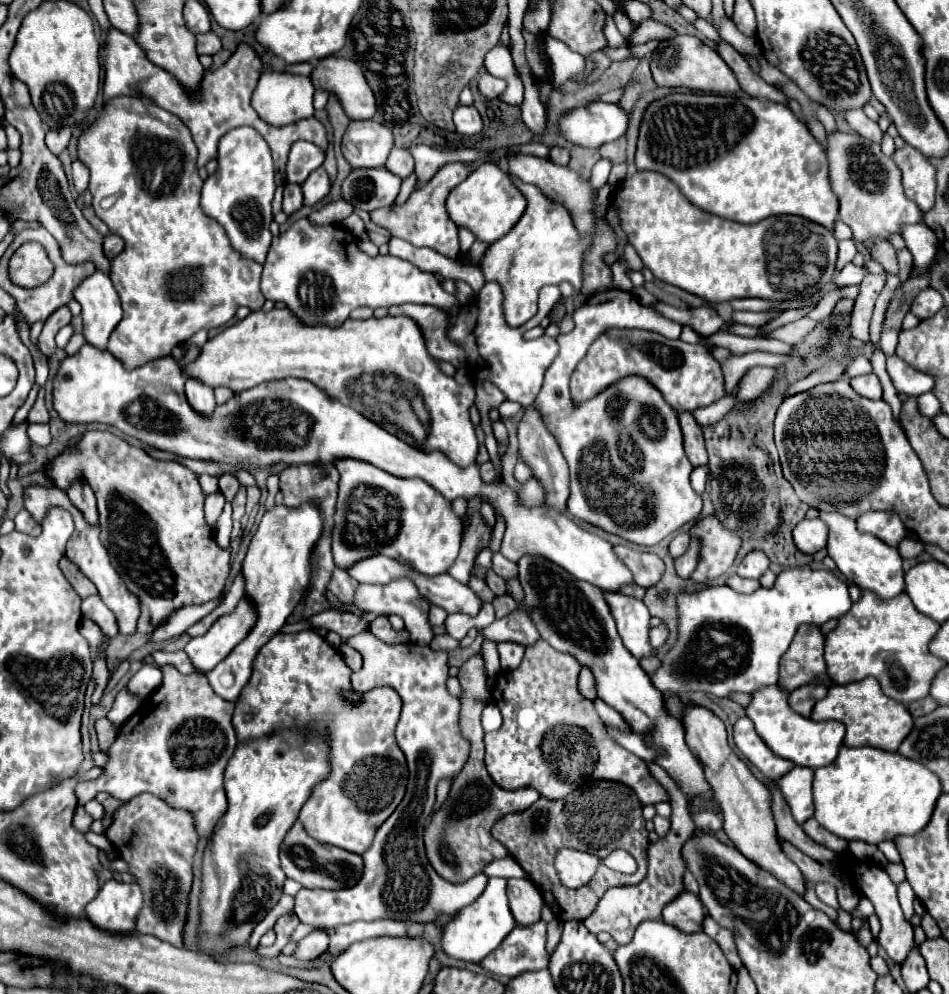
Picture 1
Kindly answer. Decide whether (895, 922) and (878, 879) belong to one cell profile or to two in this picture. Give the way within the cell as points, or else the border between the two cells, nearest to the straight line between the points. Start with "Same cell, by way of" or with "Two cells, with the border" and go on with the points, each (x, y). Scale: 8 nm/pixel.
Same cell, by way of (896, 915)

